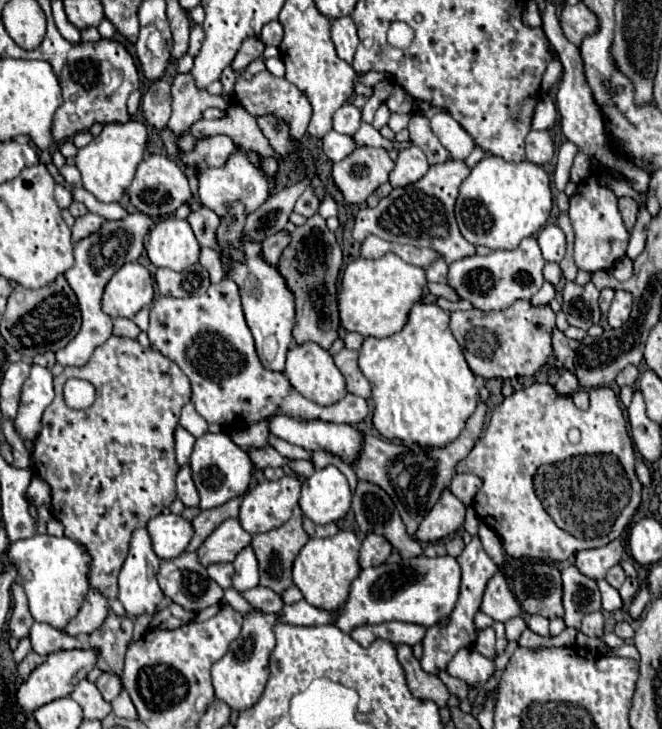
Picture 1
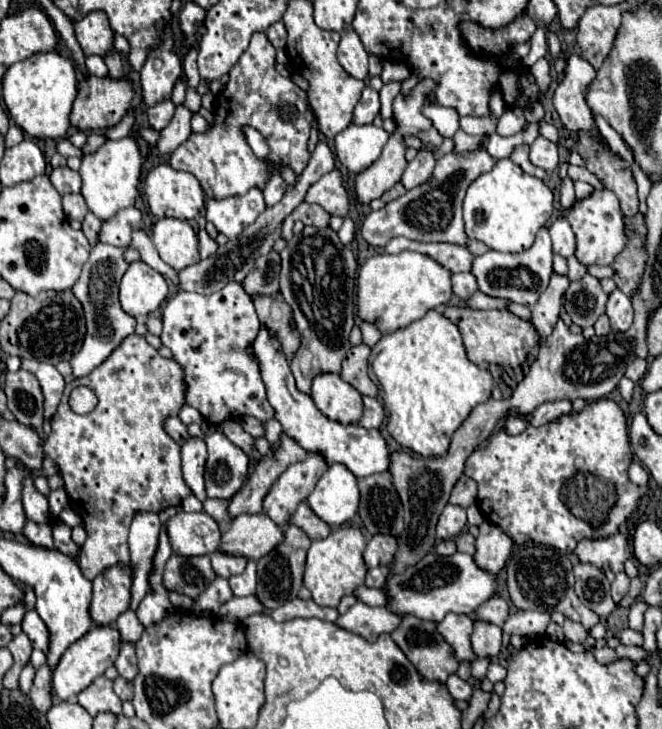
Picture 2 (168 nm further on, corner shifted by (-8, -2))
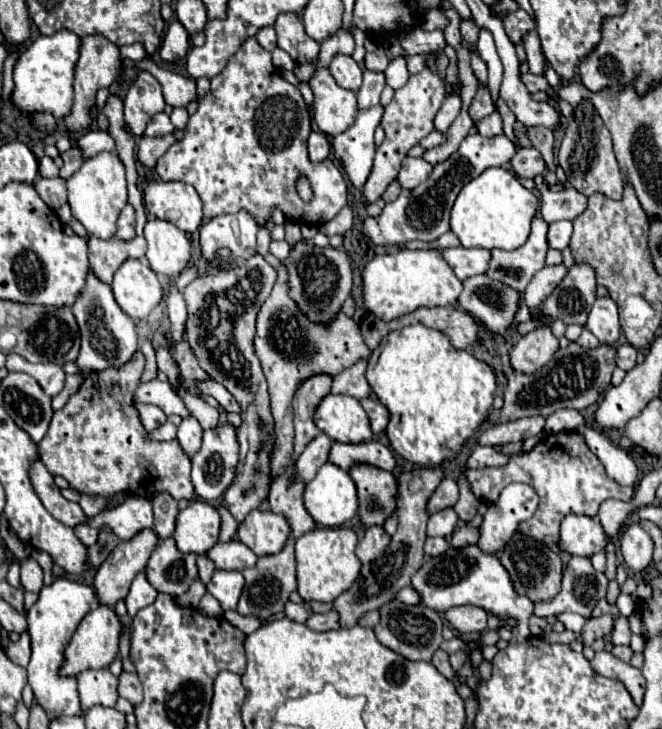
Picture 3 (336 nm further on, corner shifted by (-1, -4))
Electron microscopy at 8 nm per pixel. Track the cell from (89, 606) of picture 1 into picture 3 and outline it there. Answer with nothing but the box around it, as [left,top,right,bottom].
[95,528,159,606]

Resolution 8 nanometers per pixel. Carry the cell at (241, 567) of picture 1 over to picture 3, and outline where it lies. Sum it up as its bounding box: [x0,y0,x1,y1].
[205,570,243,612]

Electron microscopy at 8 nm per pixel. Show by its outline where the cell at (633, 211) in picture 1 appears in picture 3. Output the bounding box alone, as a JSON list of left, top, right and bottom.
[559,98,623,200]

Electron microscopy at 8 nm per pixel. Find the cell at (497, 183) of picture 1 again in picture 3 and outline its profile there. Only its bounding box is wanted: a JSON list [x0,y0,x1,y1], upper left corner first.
[451,168,539,250]

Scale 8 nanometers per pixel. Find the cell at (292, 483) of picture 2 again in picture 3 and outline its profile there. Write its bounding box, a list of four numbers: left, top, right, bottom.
[295,434,333,484]

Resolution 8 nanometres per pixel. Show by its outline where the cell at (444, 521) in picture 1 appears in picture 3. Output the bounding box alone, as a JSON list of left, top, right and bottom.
[427,508,457,538]

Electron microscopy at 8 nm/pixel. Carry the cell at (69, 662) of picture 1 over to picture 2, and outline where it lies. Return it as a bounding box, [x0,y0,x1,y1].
[52,626,120,700]

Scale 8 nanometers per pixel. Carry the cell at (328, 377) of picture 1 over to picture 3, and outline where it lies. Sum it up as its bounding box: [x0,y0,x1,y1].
[315,396,375,444]

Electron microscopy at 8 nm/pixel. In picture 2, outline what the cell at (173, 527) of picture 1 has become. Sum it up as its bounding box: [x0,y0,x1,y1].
[166,510,220,556]

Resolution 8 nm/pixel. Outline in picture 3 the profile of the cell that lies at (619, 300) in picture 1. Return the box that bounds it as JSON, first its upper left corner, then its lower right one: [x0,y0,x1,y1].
[585,298,621,346]

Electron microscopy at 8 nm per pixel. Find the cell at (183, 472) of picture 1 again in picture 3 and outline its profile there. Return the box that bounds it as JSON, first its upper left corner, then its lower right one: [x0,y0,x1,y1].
[177,416,203,456]

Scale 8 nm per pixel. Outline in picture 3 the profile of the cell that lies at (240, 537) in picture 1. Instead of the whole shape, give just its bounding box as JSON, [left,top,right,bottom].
[237,510,289,556]

